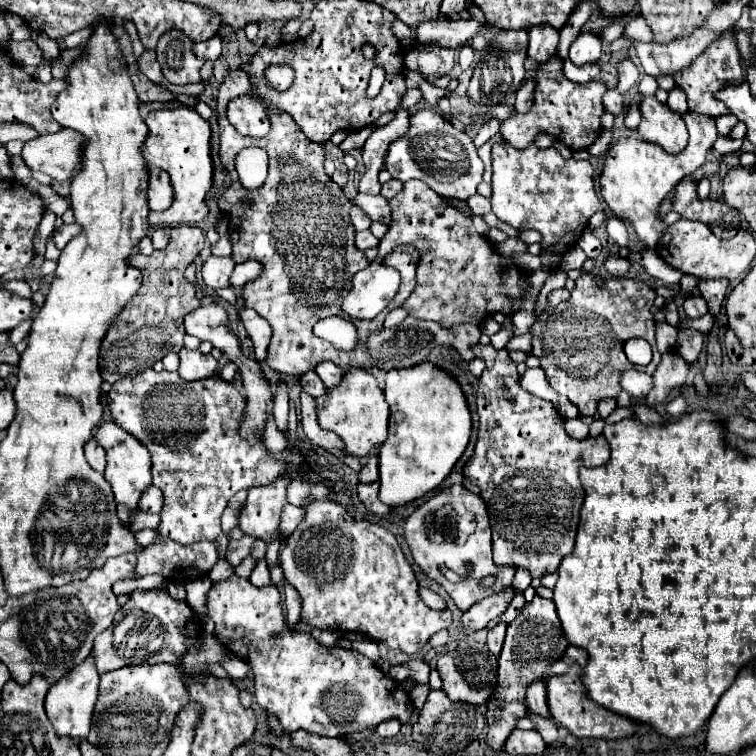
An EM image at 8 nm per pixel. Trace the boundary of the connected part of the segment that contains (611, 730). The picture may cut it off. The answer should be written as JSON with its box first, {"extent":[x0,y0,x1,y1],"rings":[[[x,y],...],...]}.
{"extent":[547,665,637,739],"rings":[[[573,665],[573,669],[569,669],[565,675],[553,675],[553,677],[547,679],[547,701],[549,701],[549,709],[553,713],[553,719],[559,725],[567,727],[569,733],[575,735],[575,737],[623,739],[623,737],[629,737],[637,731],[635,721],[597,705],[587,695],[587,689],[585,689],[583,679],[581,679],[581,669],[577,669],[577,665]]]}

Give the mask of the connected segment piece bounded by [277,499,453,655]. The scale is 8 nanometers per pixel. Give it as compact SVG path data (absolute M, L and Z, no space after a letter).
M315 499L303 505L305 515L297 529L285 541L277 565L281 567L287 583L291 583L301 595L301 623L311 629L329 629L339 633L367 633L379 637L387 647L399 649L407 655L419 653L429 637L441 629L449 629L451 611L433 611L419 597L417 577L407 563L397 539L383 529L367 521L347 521L341 515L341 503L333 499Z

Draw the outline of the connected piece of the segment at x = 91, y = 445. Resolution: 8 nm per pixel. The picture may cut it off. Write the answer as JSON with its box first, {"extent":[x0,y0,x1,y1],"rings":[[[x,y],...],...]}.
{"extent":[85,439,105,473],"rings":[[[89,439],[89,441],[87,441],[87,445],[85,445],[85,455],[87,455],[89,465],[91,465],[95,471],[99,471],[99,473],[105,471],[105,449],[103,449],[95,439]]]}

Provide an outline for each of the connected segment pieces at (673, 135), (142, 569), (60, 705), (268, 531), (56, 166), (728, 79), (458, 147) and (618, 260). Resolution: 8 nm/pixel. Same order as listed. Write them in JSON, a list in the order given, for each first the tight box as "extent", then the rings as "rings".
[{"extent":[637,95,687,155],"rings":[[[643,95],[641,123],[637,131],[645,141],[661,145],[671,155],[681,153],[687,145],[687,129],[683,117],[673,113],[667,105],[661,105],[655,97]]]},{"extent":[135,535,217,581],"rings":[[[157,535],[157,539],[145,547],[139,555],[137,555],[137,565],[135,565],[135,575],[137,577],[143,577],[147,573],[159,573],[163,575],[165,579],[173,579],[173,575],[181,577],[181,581],[193,581],[195,577],[199,575],[207,575],[213,565],[217,563],[217,549],[215,549],[215,543],[209,543],[209,541],[197,541],[197,543],[189,543],[189,545],[183,545],[183,543],[177,543],[169,537],[163,537],[163,535]]]},{"extent":[45,657,99,741],"rings":[[[93,657],[83,661],[77,669],[73,669],[73,673],[69,673],[69,677],[51,685],[51,689],[45,697],[45,711],[47,711],[49,721],[53,723],[57,737],[73,737],[77,741],[87,739],[93,707],[97,701],[97,689],[99,689],[99,673],[93,665]]]},{"extent":[239,481,289,541],"rings":[[[277,481],[277,485],[249,489],[239,515],[239,529],[263,541],[271,541],[279,535],[281,509],[287,505],[287,485],[289,481]]]},{"extent":[21,129,85,181],"rings":[[[61,129],[53,135],[41,135],[27,141],[21,157],[31,171],[43,171],[55,181],[69,181],[77,167],[85,139],[73,129]]]},{"extent":[673,31,743,117],"rings":[[[733,31],[725,33],[725,37],[721,37],[721,41],[717,41],[717,45],[711,45],[689,69],[685,69],[685,73],[677,73],[677,77],[673,77],[673,79],[675,79],[675,85],[685,91],[689,111],[709,115],[709,117],[727,115],[729,109],[721,101],[717,101],[713,97],[713,93],[717,89],[723,89],[725,85],[743,83],[743,69],[741,69],[741,63],[739,63],[739,51],[737,51],[737,45],[735,45]]]},{"extent":[385,107,485,199],"rings":[[[425,107],[417,109],[409,117],[409,129],[403,137],[391,141],[387,155],[385,155],[385,169],[391,177],[409,181],[421,179],[425,181],[435,193],[455,199],[469,199],[475,195],[475,187],[481,183],[485,167],[477,155],[477,147],[469,139],[467,133],[455,129],[449,119],[443,117],[441,111]]]},{"extent":[605,255,629,277],"rings":[[[611,255],[605,259],[605,269],[611,277],[625,277],[625,273],[629,271],[629,261],[617,255]]]}]

